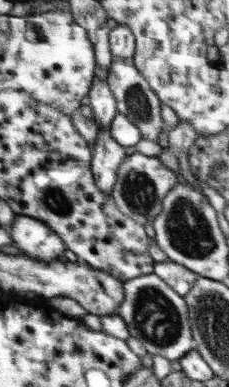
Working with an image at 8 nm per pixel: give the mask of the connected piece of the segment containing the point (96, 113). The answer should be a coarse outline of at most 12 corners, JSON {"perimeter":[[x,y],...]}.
{"perimeter":[[95,79],[88,91],[96,128],[108,130],[117,115],[105,81]]}

